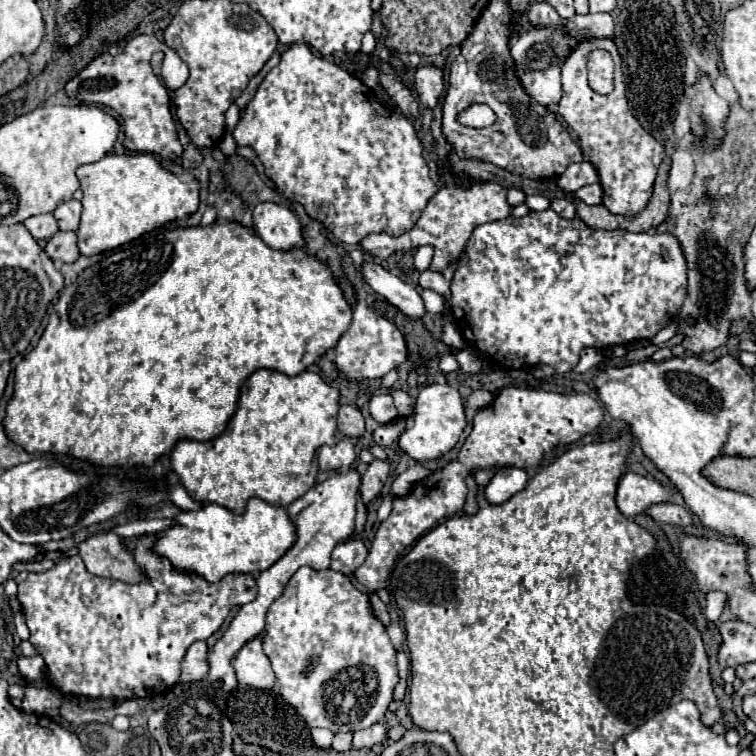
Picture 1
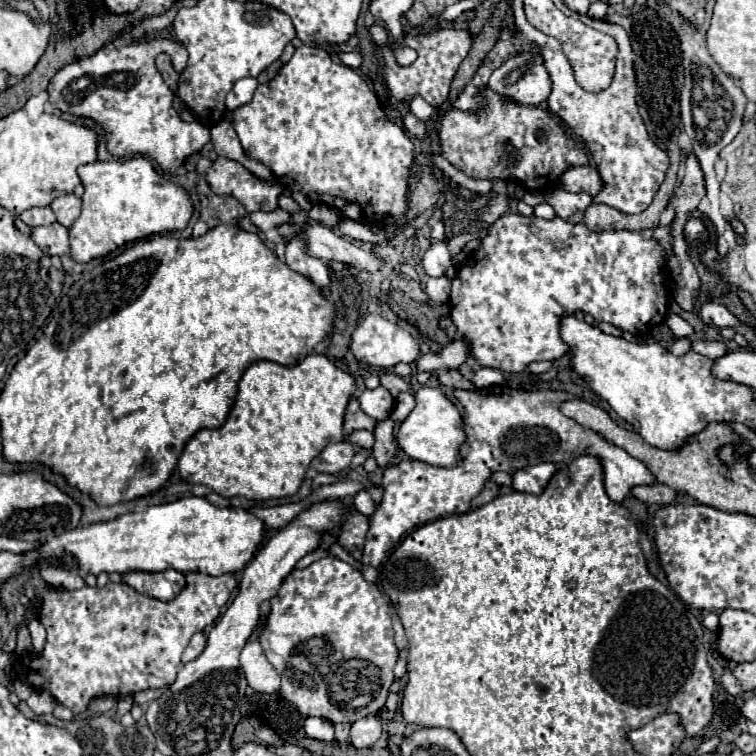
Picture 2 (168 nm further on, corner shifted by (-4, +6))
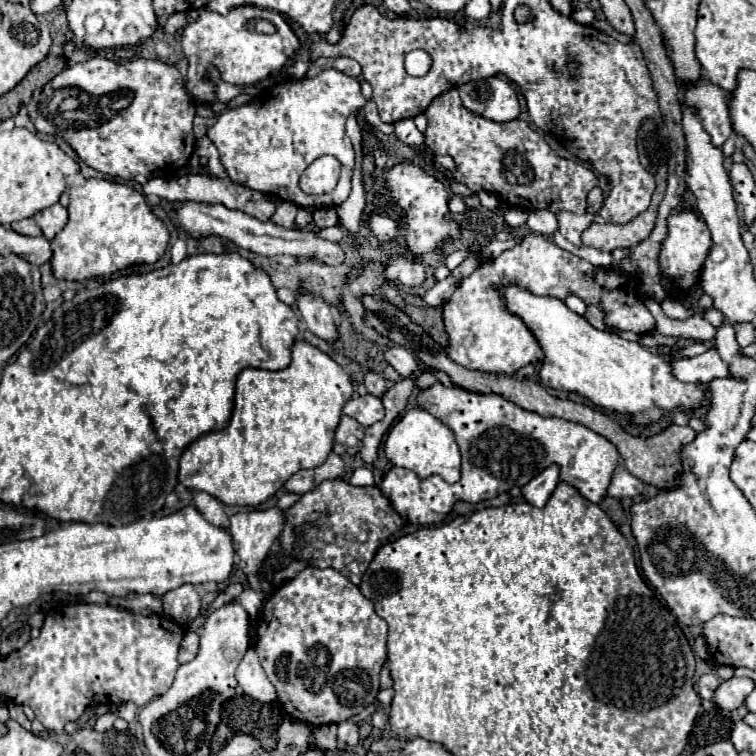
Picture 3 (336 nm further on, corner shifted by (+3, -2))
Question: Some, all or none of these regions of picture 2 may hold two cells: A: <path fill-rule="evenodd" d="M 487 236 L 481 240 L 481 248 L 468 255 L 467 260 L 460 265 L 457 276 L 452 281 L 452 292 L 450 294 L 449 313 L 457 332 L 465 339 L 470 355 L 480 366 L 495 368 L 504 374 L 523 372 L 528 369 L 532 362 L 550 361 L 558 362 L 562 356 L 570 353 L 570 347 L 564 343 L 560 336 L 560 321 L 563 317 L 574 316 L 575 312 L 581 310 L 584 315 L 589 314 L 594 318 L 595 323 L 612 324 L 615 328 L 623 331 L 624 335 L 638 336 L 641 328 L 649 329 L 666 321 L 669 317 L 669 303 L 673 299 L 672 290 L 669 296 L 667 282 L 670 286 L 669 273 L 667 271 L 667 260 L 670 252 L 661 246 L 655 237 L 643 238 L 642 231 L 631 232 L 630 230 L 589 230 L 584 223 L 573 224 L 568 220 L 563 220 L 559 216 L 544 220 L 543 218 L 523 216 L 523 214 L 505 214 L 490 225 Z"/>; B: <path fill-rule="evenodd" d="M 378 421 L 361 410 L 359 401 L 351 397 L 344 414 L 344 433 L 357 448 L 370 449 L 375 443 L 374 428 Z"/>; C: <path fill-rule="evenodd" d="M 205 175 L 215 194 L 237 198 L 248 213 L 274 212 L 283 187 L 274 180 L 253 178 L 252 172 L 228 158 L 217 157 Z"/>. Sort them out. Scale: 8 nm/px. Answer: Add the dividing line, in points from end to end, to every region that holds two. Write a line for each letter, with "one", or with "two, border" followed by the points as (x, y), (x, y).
A: one
B: two, border (373, 431), (358, 429), (346, 436)
C: one

